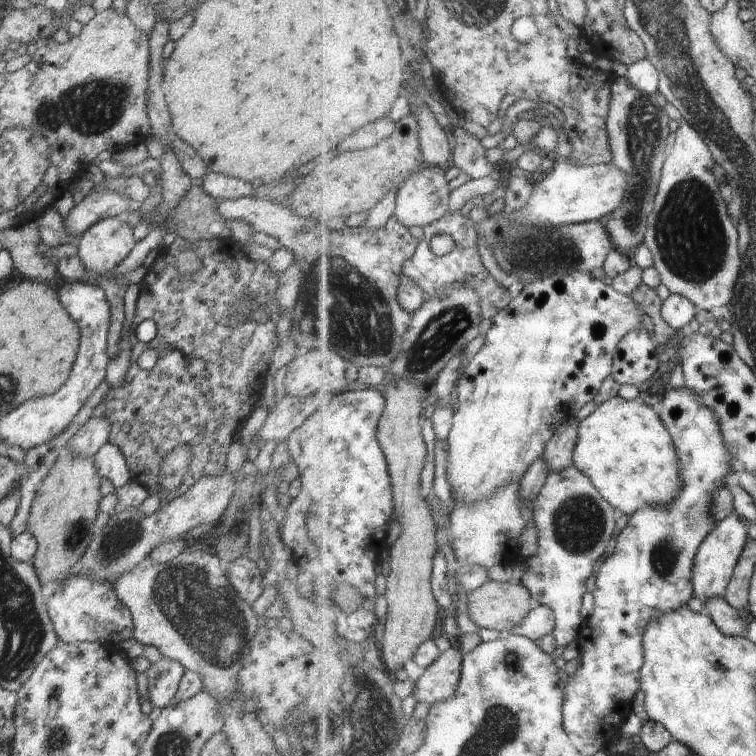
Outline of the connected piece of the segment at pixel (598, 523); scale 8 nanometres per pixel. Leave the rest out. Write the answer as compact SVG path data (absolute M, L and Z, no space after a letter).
M575 465L562 471L552 471L548 482L536 500L535 524L539 531L540 552L528 558L527 566L518 573L523 583L541 605L550 606L557 619L553 633L557 642L568 647L580 638L586 619L582 618L582 598L588 592L588 580L594 576L596 562L606 554L620 512L592 483L586 473Z

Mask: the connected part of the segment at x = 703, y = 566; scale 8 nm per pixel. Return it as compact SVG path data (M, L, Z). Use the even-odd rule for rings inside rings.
M735 512L718 523L718 527L704 540L699 555L695 561L695 592L696 597L704 603L716 597L726 597L731 581L735 578L736 568L739 566L744 550L749 541L748 530L750 523L738 512Z

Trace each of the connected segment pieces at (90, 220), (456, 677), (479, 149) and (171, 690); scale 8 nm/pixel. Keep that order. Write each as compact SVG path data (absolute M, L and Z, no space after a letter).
M95 190L64 217L64 227L73 235L80 237L86 229L109 217L124 218L138 208L136 201L115 191Z
M452 644L435 664L430 665L416 680L413 692L417 703L426 703L431 710L432 707L451 700L459 691L465 656L459 644Z
M466 128L451 130L454 142L454 155L451 165L460 169L460 173L470 175L472 179L490 177L497 166L488 160L486 148L480 138L472 136Z
M165 658L153 663L148 668L148 700L155 707L155 712L169 707L174 699L186 670L174 660Z

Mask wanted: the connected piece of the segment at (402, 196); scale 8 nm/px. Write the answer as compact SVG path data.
M423 165L418 172L414 172L409 180L406 180L397 190L397 208L395 216L403 222L407 228L418 226L428 227L439 222L448 215L451 206L450 184L446 180L446 169Z

